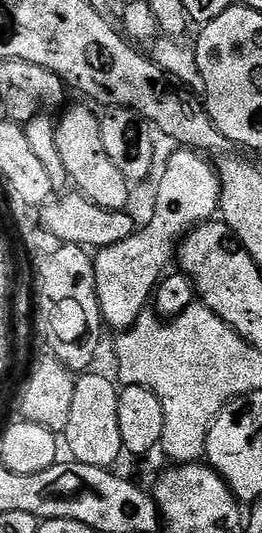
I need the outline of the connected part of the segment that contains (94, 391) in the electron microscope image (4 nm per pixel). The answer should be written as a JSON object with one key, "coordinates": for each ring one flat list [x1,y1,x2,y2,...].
{"coordinates":[[83,372,76,377,73,404,69,407,69,424,63,430,62,437,65,439,66,453,68,450,74,461,106,470,114,467,114,462,125,454,121,420,117,417,120,387,114,381,111,383,105,375,95,373]]}

